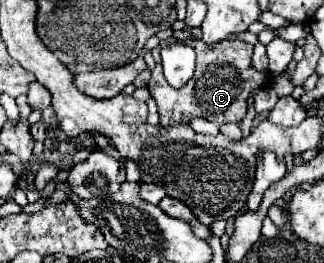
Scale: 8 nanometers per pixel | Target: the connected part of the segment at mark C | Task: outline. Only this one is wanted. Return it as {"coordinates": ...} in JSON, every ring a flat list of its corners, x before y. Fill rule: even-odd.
{"coordinates":[[190,40,188,42,196,50,196,72,188,84,182,88,172,88,164,80,162,64,160,64,160,46,152,50,156,60,156,68,152,70,152,78,148,82,148,90,158,104,160,124,190,124,192,118,202,116,216,124,236,122,240,124,248,112,248,98,252,92,270,84,270,76,252,66,254,46,246,42,222,42,208,46,206,42]]}

